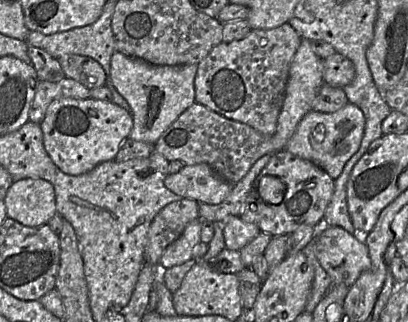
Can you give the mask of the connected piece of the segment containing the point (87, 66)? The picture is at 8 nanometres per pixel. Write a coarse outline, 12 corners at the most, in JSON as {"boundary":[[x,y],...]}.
{"boundary":[[74,54],[57,59],[66,78],[89,90],[105,85],[94,59]]}

